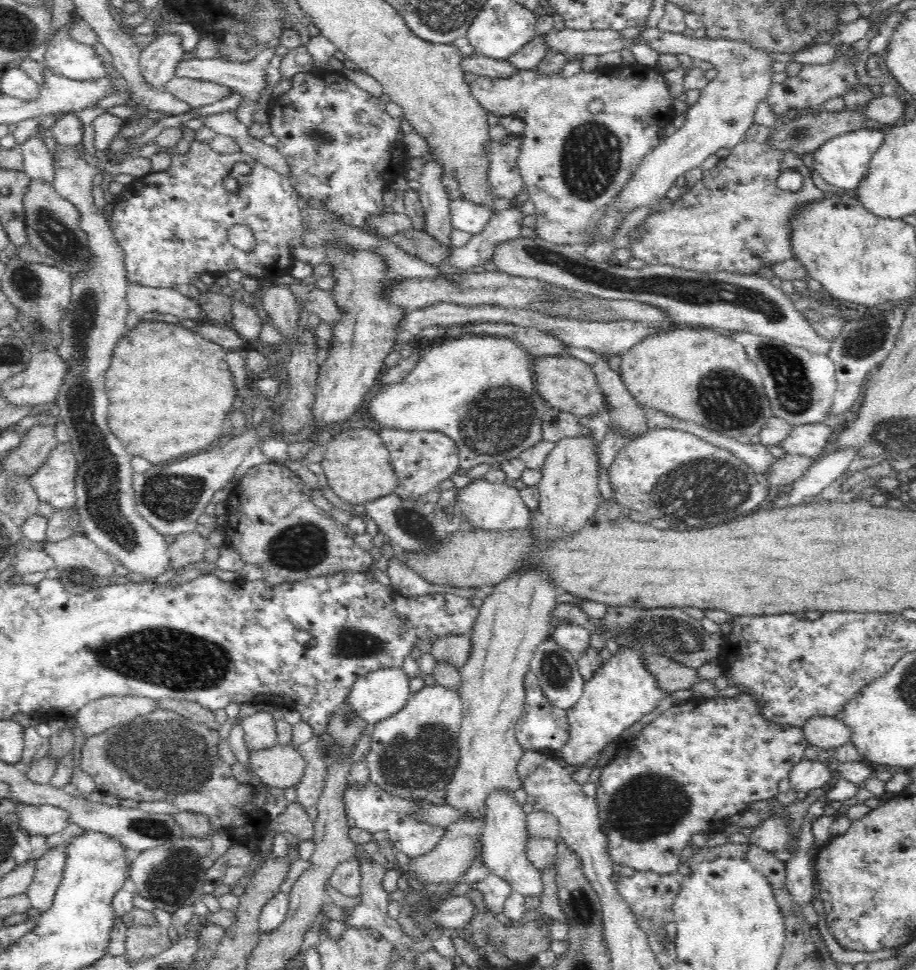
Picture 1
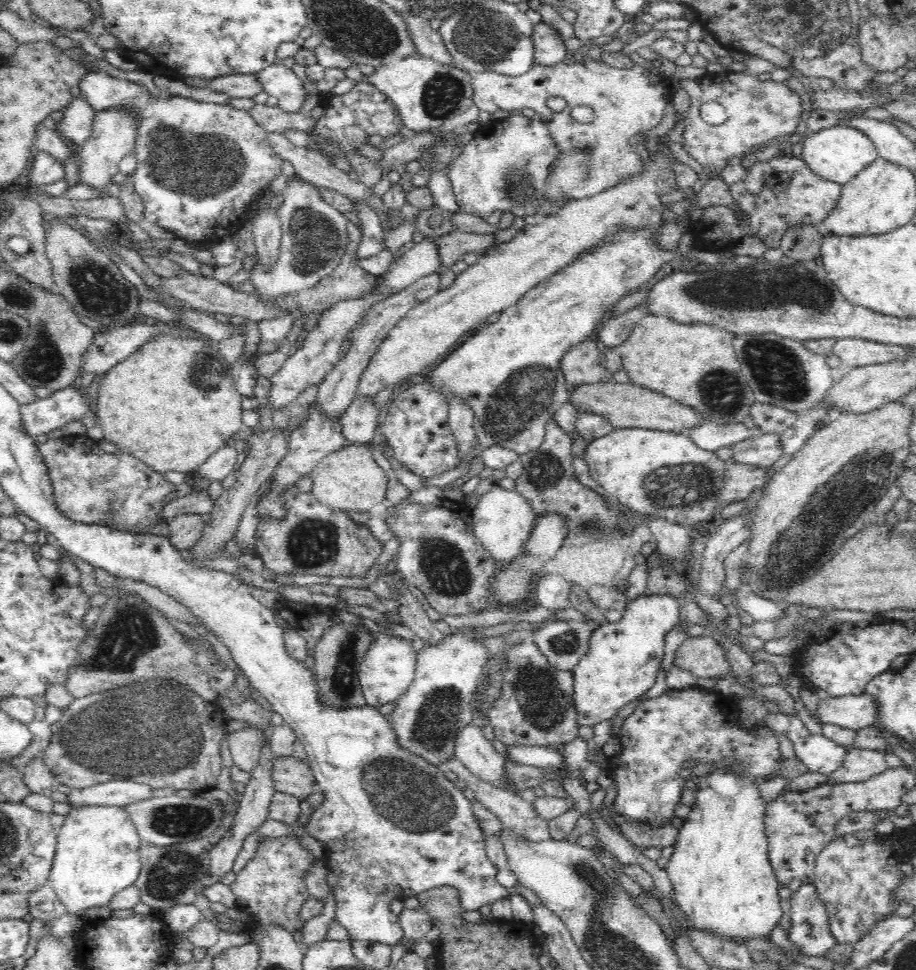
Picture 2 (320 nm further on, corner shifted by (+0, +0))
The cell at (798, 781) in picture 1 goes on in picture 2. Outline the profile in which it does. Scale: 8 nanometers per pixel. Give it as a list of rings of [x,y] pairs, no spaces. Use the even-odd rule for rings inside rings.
[[[768,711],[763,722],[793,742],[794,758],[804,765],[806,771],[826,776],[842,767],[847,754],[845,747],[838,746],[823,734],[810,733],[795,714],[790,716],[782,711]]]

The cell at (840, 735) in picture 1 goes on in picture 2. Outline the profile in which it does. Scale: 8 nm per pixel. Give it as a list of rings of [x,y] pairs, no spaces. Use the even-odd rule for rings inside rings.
[[[866,692],[856,697],[830,697],[818,702],[817,713],[822,724],[833,724],[858,732],[872,726],[877,719],[874,699]]]

